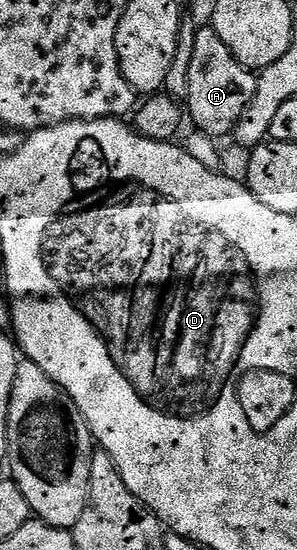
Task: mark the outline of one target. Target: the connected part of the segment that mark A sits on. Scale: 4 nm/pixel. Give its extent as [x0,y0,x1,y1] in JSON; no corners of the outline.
[186,26,256,138]

